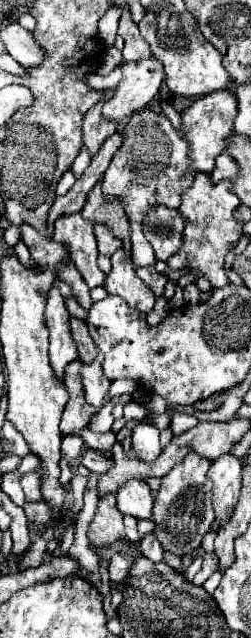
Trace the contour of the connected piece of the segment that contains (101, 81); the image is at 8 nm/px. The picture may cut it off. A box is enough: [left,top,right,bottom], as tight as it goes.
[87,67,121,89]

